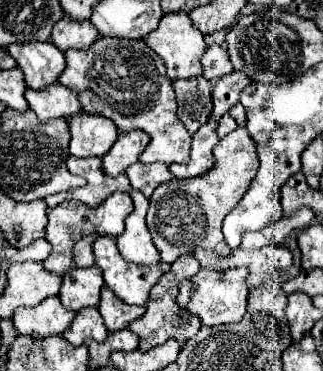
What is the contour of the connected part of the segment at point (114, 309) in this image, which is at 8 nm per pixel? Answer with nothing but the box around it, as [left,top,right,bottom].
[99,285,145,331]

